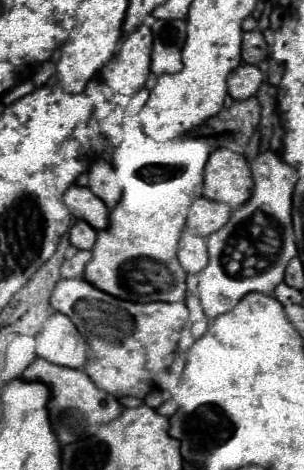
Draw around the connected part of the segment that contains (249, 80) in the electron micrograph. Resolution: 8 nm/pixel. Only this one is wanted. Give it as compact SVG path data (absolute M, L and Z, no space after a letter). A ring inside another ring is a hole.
M239 65L239 67L227 77L229 95L231 95L235 101L249 99L251 95L257 93L261 81L263 81L263 75L261 75L261 71L259 71L255 65Z

